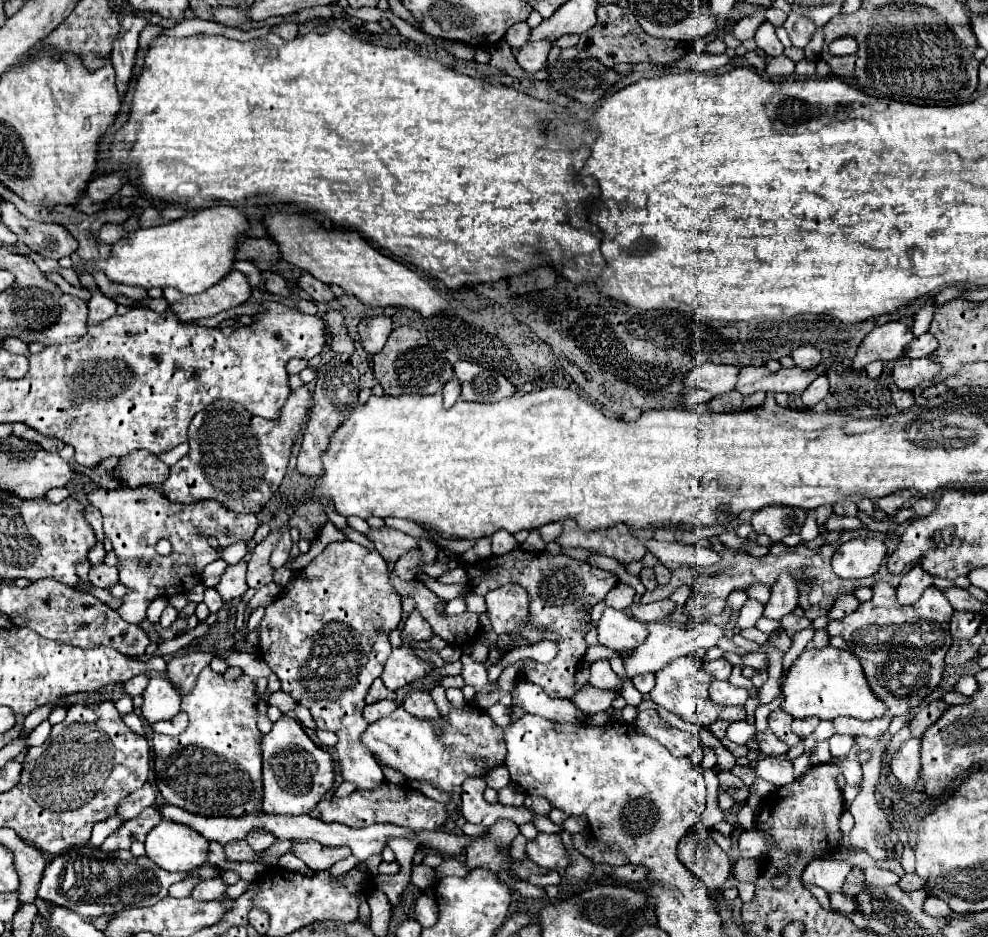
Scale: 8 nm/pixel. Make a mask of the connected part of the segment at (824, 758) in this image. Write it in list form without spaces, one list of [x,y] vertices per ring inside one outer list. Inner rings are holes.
[[[827,740],[819,742],[812,750],[815,750],[815,765],[825,764],[831,761],[832,755]]]

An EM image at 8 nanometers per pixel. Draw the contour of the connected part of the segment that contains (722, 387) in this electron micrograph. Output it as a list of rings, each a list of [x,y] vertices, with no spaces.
[[[702,363],[686,375],[684,383],[694,389],[710,391],[712,395],[722,395],[722,393],[728,393],[734,389],[736,375],[738,375],[738,367]]]

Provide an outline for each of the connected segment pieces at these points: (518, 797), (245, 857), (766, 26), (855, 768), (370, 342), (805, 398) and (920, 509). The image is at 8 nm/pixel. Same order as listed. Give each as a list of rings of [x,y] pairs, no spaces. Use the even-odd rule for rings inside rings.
[[[508,783],[506,787],[502,787],[498,791],[498,801],[504,805],[522,805],[526,799],[526,795],[522,793],[522,789],[516,783]]]
[[[246,841],[228,843],[228,845],[224,847],[224,851],[226,851],[226,857],[228,857],[230,861],[262,861],[262,857],[264,857],[264,855],[254,853],[254,851],[248,847]]]
[[[768,21],[758,27],[754,39],[756,39],[758,47],[760,47],[766,55],[776,57],[776,55],[782,55],[782,51],[784,51],[784,45],[782,45],[780,39],[776,37],[776,31],[774,31],[772,23],[768,23]]]
[[[844,761],[840,765],[840,771],[842,775],[846,777],[846,783],[848,785],[856,785],[856,787],[862,787],[862,767],[858,761]]]
[[[386,315],[362,319],[362,323],[358,325],[360,343],[368,355],[376,355],[378,351],[382,351],[390,333],[392,333],[392,319]]]
[[[820,375],[818,379],[814,379],[814,383],[810,383],[810,387],[802,393],[802,403],[806,409],[812,409],[818,401],[822,401],[828,395],[828,377]]]
[[[930,497],[918,499],[918,501],[914,503],[914,509],[916,509],[916,515],[918,515],[918,517],[928,517],[930,513],[936,511],[936,501],[930,499]]]

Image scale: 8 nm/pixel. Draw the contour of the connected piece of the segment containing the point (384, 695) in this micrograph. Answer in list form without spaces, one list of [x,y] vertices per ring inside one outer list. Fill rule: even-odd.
[[[376,679],[374,681],[374,685],[370,687],[370,691],[368,691],[368,695],[366,695],[365,702],[366,703],[375,703],[378,701],[382,701],[382,699],[396,699],[395,692],[388,691],[386,687],[384,687],[384,683],[380,681],[380,679]]]

